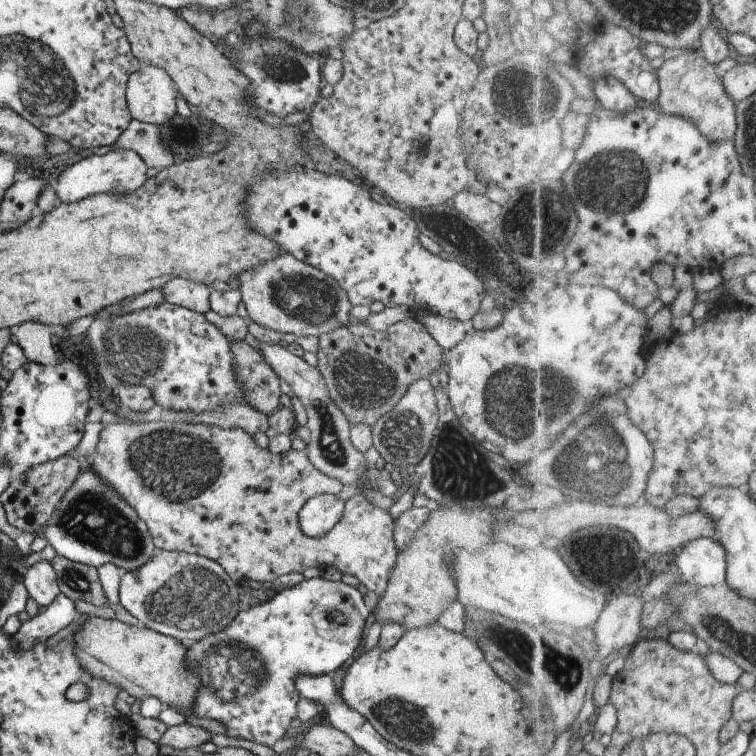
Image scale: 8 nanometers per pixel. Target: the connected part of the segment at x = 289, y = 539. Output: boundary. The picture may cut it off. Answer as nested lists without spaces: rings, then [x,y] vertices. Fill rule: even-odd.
[[[149,421],[149,422],[131,422],[131,424],[125,424],[125,422],[113,422],[113,424],[106,424],[99,432],[98,441],[91,454],[91,470],[93,474],[105,482],[109,488],[113,488],[119,498],[129,504],[137,516],[145,522],[147,530],[149,530],[149,536],[151,536],[151,542],[154,544],[155,549],[163,549],[168,551],[186,552],[189,554],[196,554],[204,556],[205,558],[214,560],[222,566],[225,574],[229,575],[234,582],[239,582],[241,579],[249,579],[250,581],[256,580],[257,582],[271,582],[275,578],[284,578],[290,572],[302,573],[307,568],[324,568],[326,566],[333,566],[337,568],[342,574],[349,574],[356,578],[361,585],[361,589],[364,589],[373,594],[380,595],[387,586],[387,578],[389,578],[389,572],[395,564],[395,556],[397,550],[392,537],[393,520],[389,516],[387,510],[381,510],[373,506],[367,498],[365,498],[360,492],[353,494],[344,502],[344,507],[341,513],[339,522],[329,530],[325,532],[322,537],[309,538],[302,534],[302,530],[298,525],[298,512],[309,498],[315,495],[323,493],[329,493],[336,495],[341,492],[343,485],[333,478],[325,476],[322,472],[319,472],[309,460],[305,452],[299,452],[299,450],[289,449],[287,453],[273,454],[267,447],[261,448],[253,442],[253,437],[250,437],[244,430],[234,428],[233,430],[227,430],[220,426],[208,425],[205,423],[186,423],[185,421]]]

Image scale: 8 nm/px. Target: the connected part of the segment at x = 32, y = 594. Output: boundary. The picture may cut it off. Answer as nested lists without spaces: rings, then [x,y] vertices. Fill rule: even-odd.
[[[37,562],[23,573],[23,586],[27,596],[38,606],[49,606],[60,593],[51,563]]]

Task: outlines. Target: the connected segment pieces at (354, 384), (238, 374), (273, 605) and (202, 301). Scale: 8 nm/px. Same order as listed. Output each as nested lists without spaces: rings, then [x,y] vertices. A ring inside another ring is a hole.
[[[413,316],[396,322],[382,331],[373,330],[364,322],[353,320],[346,327],[335,328],[319,336],[317,350],[314,353],[317,358],[315,368],[326,382],[329,398],[345,415],[350,426],[361,423],[371,426],[393,408],[394,403],[405,394],[406,387],[415,379],[427,378],[433,370],[438,370],[443,362],[442,350],[440,344],[429,336],[427,330]]]
[[[228,340],[233,356],[231,370],[241,386],[241,400],[253,410],[269,415],[279,405],[279,382],[276,374],[245,341]]]
[[[314,577],[310,579],[303,579],[301,582],[291,587],[286,587],[277,592],[274,597],[270,598],[263,604],[257,604],[255,606],[241,607],[241,612],[231,620],[231,622],[225,626],[223,633],[217,636],[207,636],[193,642],[189,648],[187,648],[187,656],[185,656],[185,666],[197,674],[199,678],[199,694],[197,694],[197,702],[193,702],[193,717],[197,718],[211,718],[211,720],[217,720],[219,724],[225,726],[225,734],[231,736],[231,738],[243,738],[243,740],[249,740],[249,742],[256,742],[257,744],[263,744],[271,747],[277,740],[281,740],[286,737],[286,732],[290,728],[291,720],[296,722],[297,714],[297,700],[299,700],[299,694],[295,692],[293,688],[293,680],[301,674],[309,674],[309,676],[319,676],[319,674],[332,674],[333,670],[337,670],[347,658],[351,658],[351,655],[359,642],[361,642],[361,632],[363,632],[363,624],[370,611],[367,610],[361,589],[348,586],[342,581],[332,582],[324,580],[323,578]]]
[[[172,278],[160,289],[160,296],[163,301],[205,314],[210,309],[208,304],[210,291],[206,284]]]

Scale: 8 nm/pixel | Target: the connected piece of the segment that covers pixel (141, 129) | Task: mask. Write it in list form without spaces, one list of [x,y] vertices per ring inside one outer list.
[[[132,120],[111,145],[133,150],[141,157],[147,168],[171,168],[173,165],[173,154],[167,148],[163,148],[159,140],[158,125]]]

